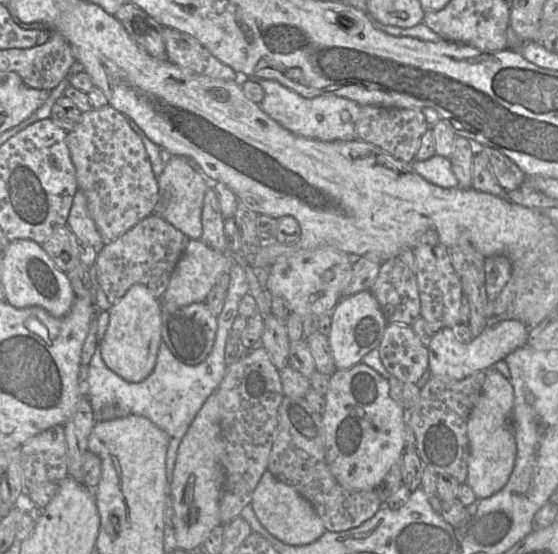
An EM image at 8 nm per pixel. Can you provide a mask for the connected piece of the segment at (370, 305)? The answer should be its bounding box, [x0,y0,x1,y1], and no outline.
[328,291,388,370]

